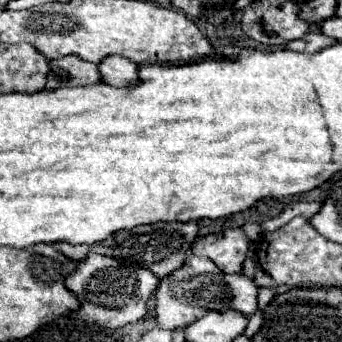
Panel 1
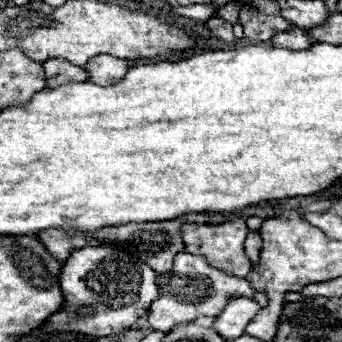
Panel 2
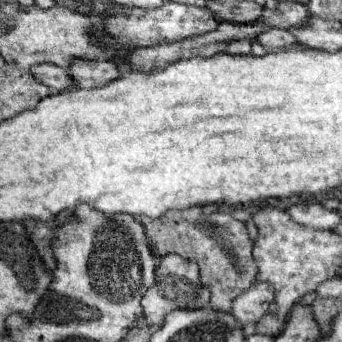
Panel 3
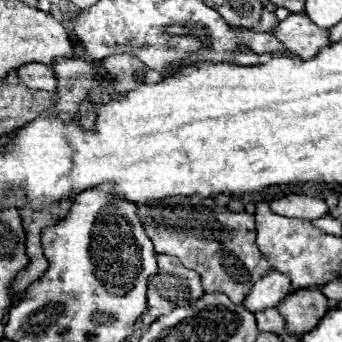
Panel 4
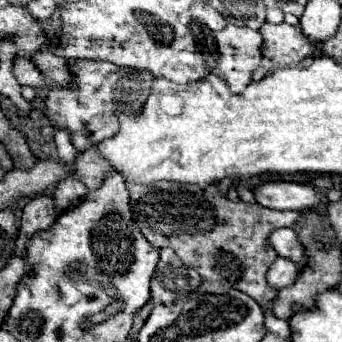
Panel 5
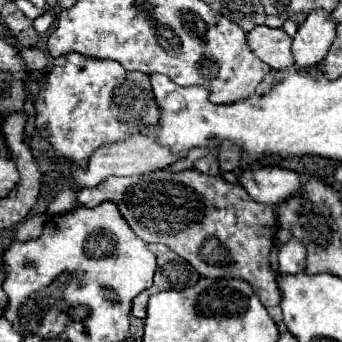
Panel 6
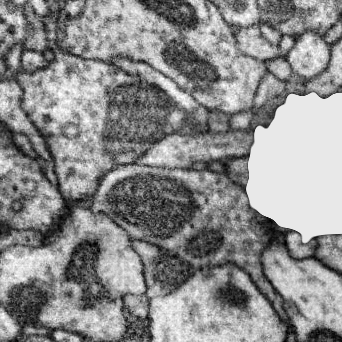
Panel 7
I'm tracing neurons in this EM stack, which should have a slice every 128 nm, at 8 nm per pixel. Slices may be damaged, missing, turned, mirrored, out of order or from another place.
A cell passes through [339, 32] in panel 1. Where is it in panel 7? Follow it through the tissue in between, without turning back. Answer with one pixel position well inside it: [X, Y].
[250, 40]

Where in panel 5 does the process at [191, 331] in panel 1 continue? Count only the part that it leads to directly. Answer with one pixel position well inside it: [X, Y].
[283, 274]

